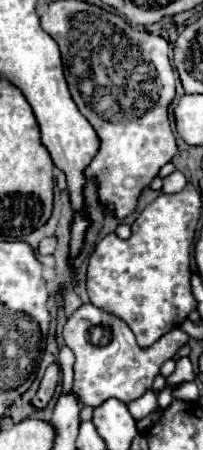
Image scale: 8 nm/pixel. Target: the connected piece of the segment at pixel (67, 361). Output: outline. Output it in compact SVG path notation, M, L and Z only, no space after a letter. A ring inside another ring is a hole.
M66 346L60 350L58 354L58 362L62 368L62 392L70 394L72 392L72 366L74 366L74 354L72 350Z

